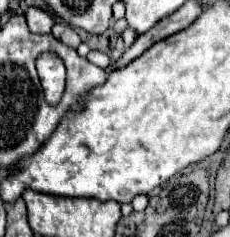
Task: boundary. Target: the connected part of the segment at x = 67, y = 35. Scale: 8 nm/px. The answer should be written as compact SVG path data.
M56 23L54 25L54 29L52 29L52 35L54 37L58 37L62 43L66 43L66 45L70 45L70 47L78 47L82 41L80 41L80 37L78 37L78 33L68 25L68 23Z

